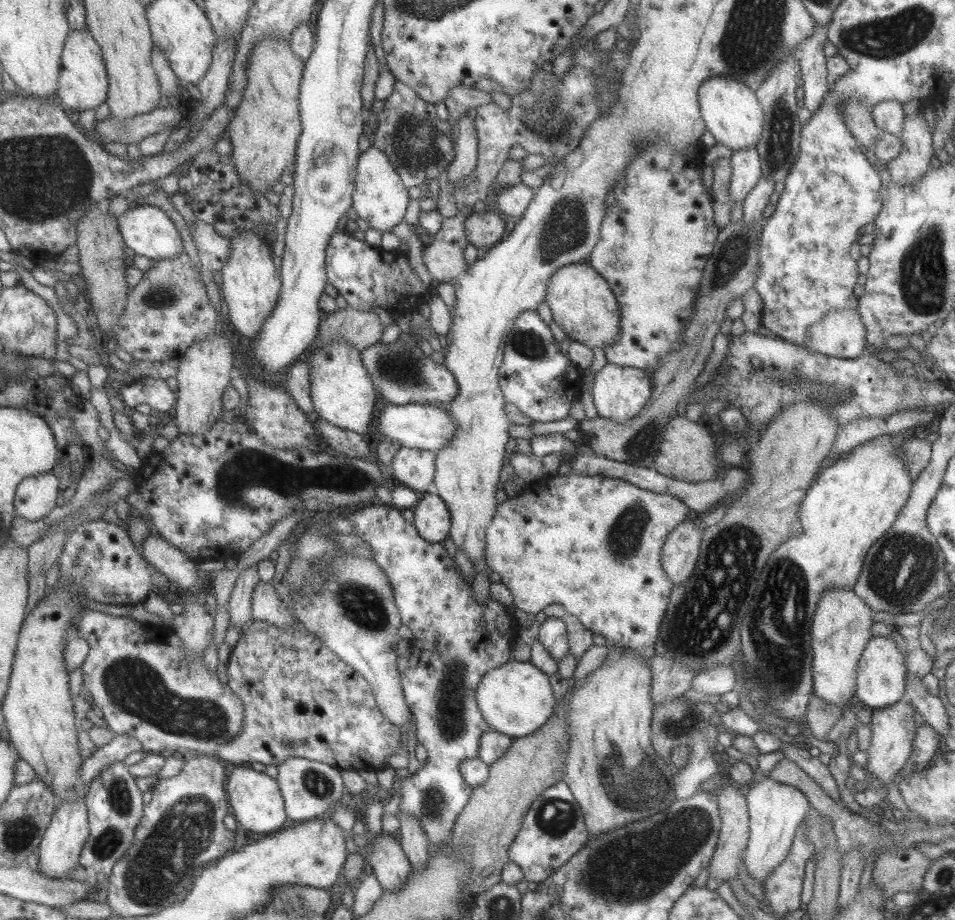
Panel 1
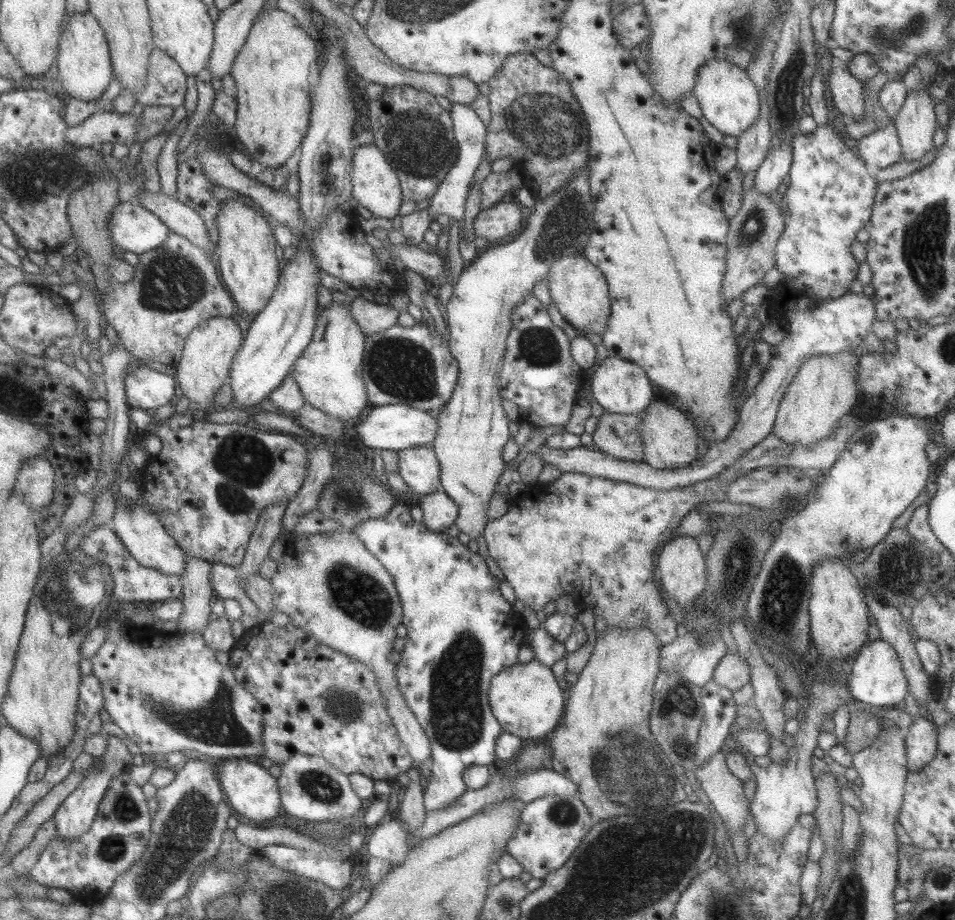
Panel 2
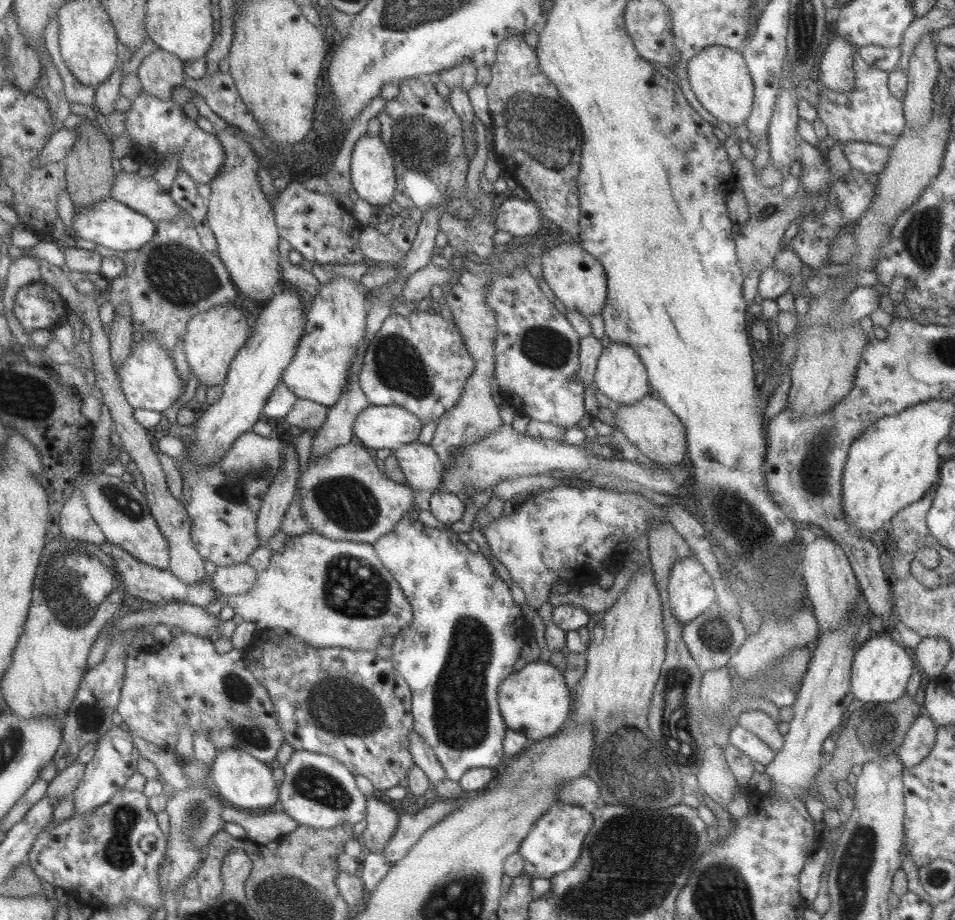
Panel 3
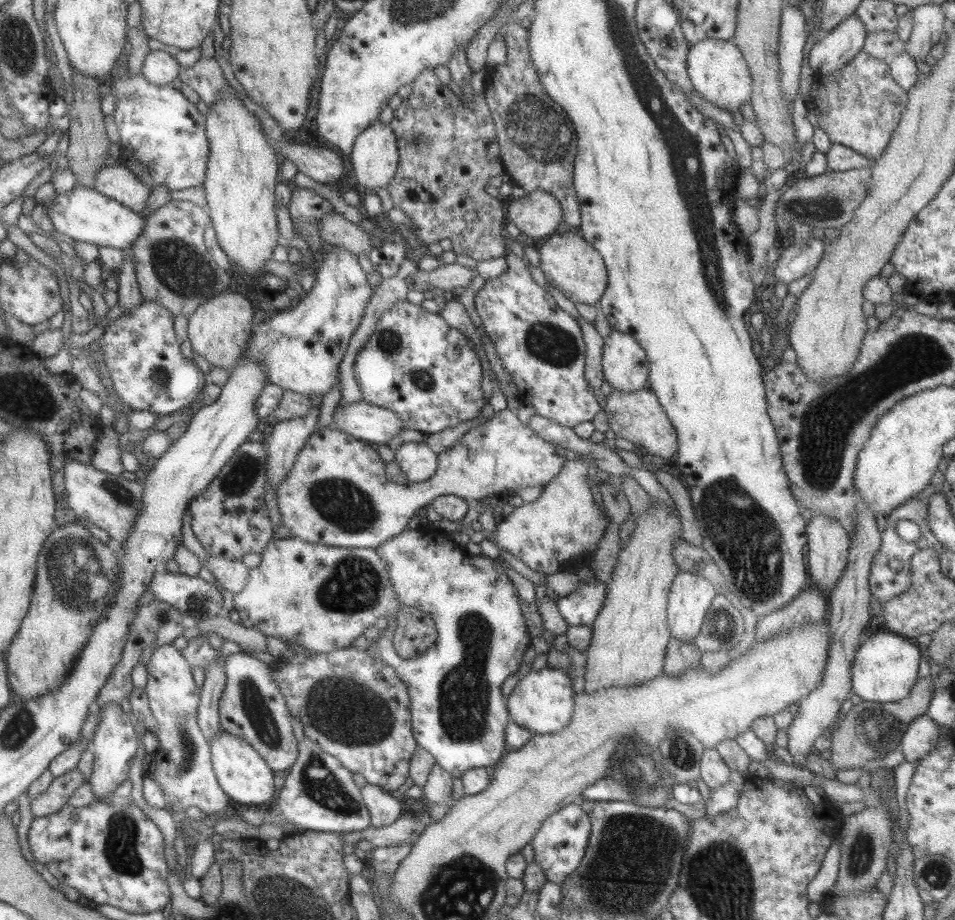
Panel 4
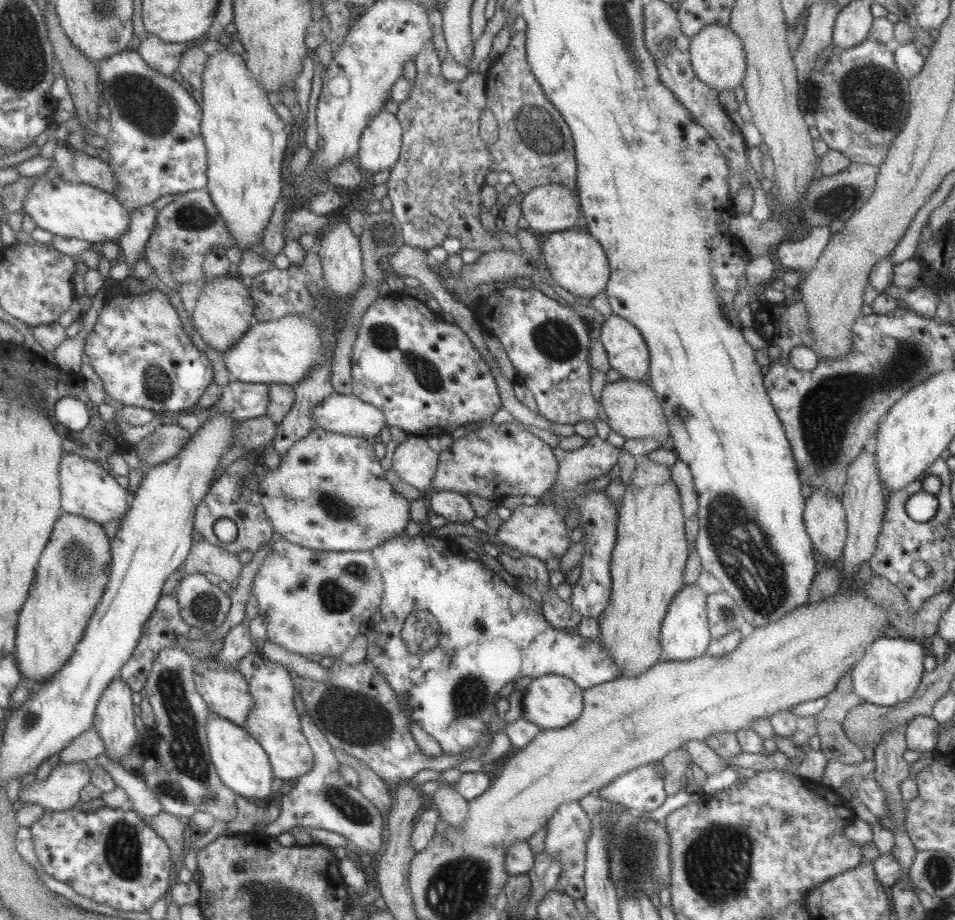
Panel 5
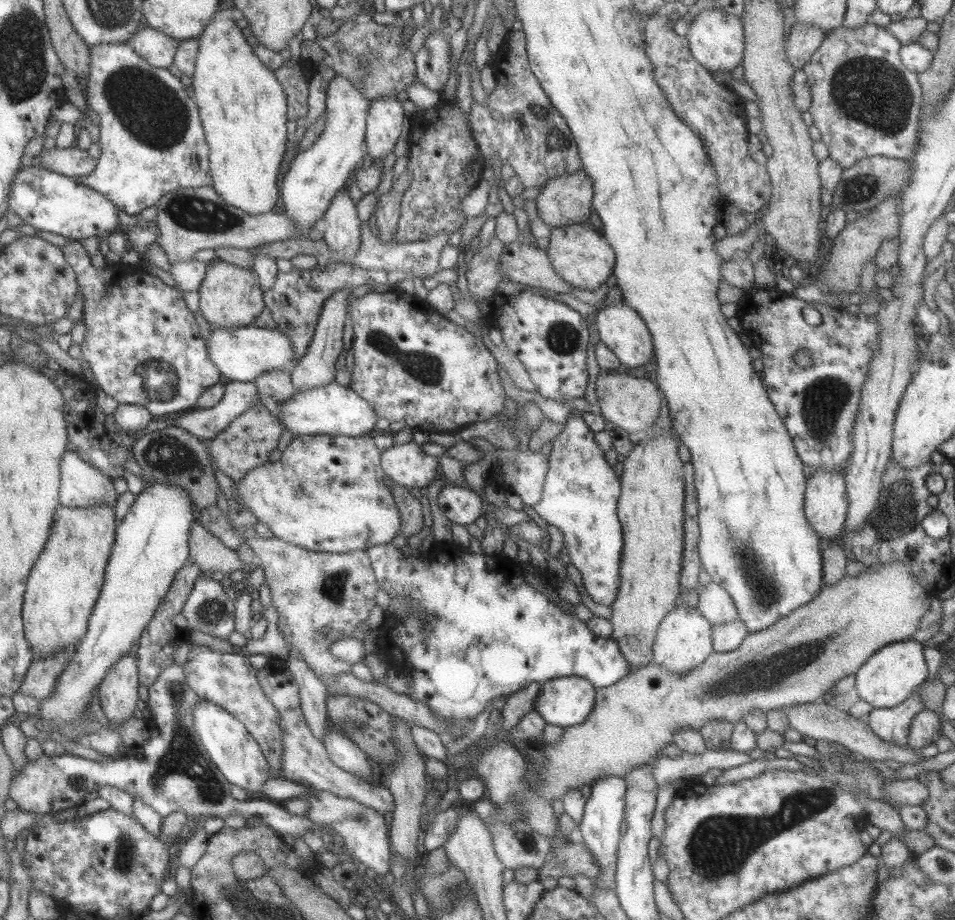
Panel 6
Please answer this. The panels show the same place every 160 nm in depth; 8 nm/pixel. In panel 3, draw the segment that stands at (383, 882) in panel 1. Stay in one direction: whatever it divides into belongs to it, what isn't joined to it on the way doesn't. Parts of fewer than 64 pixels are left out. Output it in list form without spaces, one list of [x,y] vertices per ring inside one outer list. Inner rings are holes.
[[[366,798],[365,830],[359,835],[359,842],[369,850],[379,854],[385,843],[393,836],[398,824],[397,812],[391,806],[375,798]]]

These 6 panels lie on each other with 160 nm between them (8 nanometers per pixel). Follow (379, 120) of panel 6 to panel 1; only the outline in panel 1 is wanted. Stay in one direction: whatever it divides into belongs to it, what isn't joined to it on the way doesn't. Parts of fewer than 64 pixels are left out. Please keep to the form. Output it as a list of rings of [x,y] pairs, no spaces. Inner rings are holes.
[[[370,146],[360,153],[356,164],[354,189],[351,197],[351,207],[359,218],[367,221],[369,228],[378,232],[390,232],[403,220],[407,206],[407,189],[403,186],[396,170],[393,170],[388,158],[377,148]]]

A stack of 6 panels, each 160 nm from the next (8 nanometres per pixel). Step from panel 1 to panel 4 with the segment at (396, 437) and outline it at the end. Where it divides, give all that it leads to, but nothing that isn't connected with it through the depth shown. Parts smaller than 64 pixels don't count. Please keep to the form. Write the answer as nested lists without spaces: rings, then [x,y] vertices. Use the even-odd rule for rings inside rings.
[[[363,400],[333,409],[332,428],[350,434],[358,441],[376,446],[387,444],[404,429],[397,414]]]

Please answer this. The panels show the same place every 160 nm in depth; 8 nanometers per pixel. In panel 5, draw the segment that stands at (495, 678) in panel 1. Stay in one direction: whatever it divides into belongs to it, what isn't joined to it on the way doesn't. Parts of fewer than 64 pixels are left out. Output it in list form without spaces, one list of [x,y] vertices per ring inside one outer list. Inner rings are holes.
[[[548,674],[532,678],[520,698],[521,717],[542,729],[558,729],[571,724],[582,711],[582,692],[566,676]]]

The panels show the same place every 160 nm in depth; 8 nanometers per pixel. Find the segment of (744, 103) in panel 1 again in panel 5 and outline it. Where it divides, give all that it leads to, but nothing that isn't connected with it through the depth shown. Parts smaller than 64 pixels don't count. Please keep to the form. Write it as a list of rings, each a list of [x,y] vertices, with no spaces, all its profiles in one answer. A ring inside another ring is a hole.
[[[709,24],[701,27],[697,34],[690,38],[690,63],[693,73],[703,84],[717,92],[735,90],[745,77],[746,58],[739,37],[726,24]]]

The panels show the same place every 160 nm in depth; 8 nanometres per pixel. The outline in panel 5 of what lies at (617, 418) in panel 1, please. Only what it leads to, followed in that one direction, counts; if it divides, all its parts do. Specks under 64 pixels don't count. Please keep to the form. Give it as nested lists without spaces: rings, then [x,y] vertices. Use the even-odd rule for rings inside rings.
[[[611,314],[601,325],[599,340],[607,354],[610,368],[617,370],[621,379],[639,381],[640,378],[643,378],[648,373],[649,358],[647,346],[637,328],[631,323],[617,315]]]

